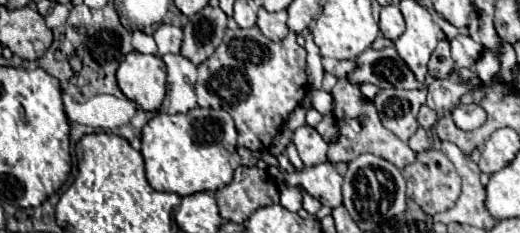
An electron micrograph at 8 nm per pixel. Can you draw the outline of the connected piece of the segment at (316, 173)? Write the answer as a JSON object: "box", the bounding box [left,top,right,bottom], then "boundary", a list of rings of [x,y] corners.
{"box":[282,163,342,207],"boundary":[[[320,163],[312,167],[302,167],[300,171],[288,175],[282,170],[288,185],[302,187],[308,195],[316,197],[326,207],[338,207],[342,203],[342,177],[336,173],[334,165]]]}

